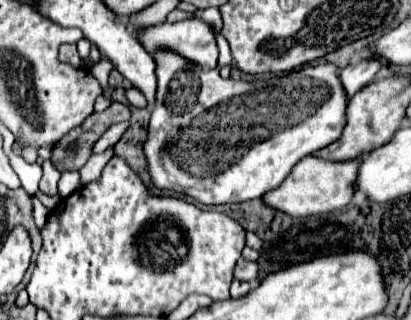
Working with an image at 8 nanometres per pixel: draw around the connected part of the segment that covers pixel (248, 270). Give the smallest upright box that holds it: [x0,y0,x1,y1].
[234,259,258,281]

